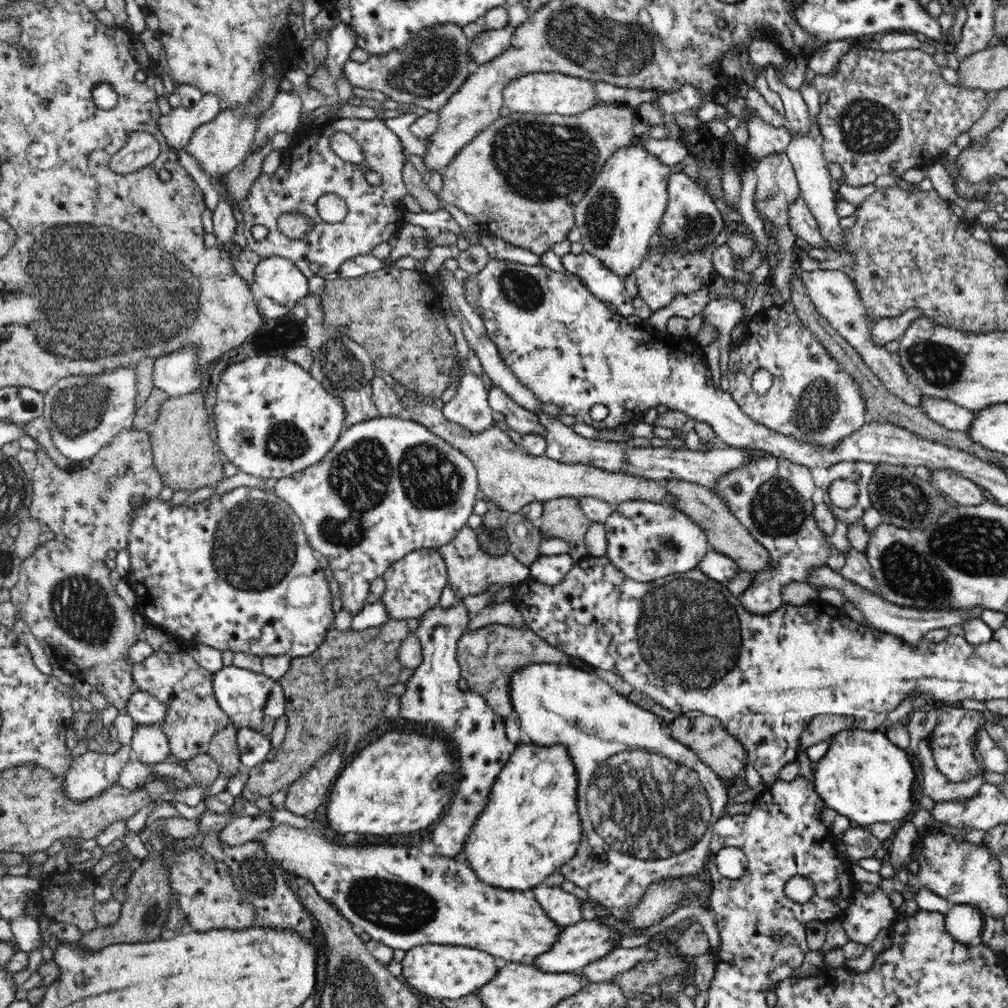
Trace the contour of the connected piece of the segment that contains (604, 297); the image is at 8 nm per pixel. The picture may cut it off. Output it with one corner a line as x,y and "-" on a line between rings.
568,253
561,258
565,270
576,275
584,283
586,289
603,303
615,306
616,313
624,318
634,316
632,297
626,289
626,279
606,268
603,262
588,254

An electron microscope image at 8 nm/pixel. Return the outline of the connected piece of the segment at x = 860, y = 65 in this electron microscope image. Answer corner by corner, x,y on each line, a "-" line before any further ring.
877,47
868,49
852,48
842,55
838,65
832,72
826,74
816,73
812,82
819,92
820,112
816,116
817,126
821,131
819,141
824,158
828,163
838,163
843,170
842,183
848,186
866,186
874,183
878,176
890,175
894,178
902,177
909,168
927,168
942,157
951,144
955,144
956,138
962,133
969,133
972,126
982,118
989,107
989,99
986,91
978,88
966,88
950,84
943,76
941,67
934,61
934,57
921,49
901,49
896,51
884,51

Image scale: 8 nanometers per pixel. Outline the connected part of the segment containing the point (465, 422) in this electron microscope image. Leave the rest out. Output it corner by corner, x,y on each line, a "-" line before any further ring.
472,372
462,376
456,396
443,404
442,415
473,432
482,432
492,426
492,410
488,404
487,390
480,376

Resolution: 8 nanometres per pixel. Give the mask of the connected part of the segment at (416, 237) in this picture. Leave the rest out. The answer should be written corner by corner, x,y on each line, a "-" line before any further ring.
404,222
396,236
397,247
391,248
389,255
383,259
387,266
393,266
402,256
414,256
416,259
430,256
430,249
422,243
422,227

